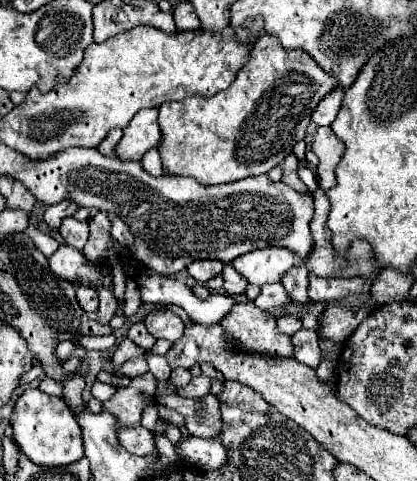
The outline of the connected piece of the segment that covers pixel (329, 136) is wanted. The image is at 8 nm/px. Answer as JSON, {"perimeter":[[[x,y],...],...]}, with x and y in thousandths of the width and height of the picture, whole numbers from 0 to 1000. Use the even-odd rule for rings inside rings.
{"perimeter":[[[760,264],[751,314],[765,326],[760,372],[765,372],[765,389],[775,397],[784,397],[789,389],[803,385],[803,343],[818,335],[823,310],[827,310],[823,293],[803,285],[794,264]]]}

